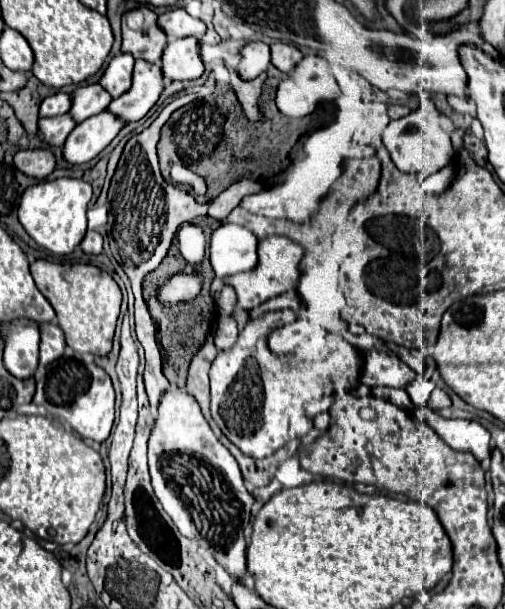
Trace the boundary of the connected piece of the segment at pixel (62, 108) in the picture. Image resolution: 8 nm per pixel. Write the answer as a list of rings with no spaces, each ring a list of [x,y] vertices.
[[[58,92],[54,96],[48,96],[40,104],[40,118],[50,118],[50,116],[60,116],[66,114],[70,108],[70,96],[64,92]]]

